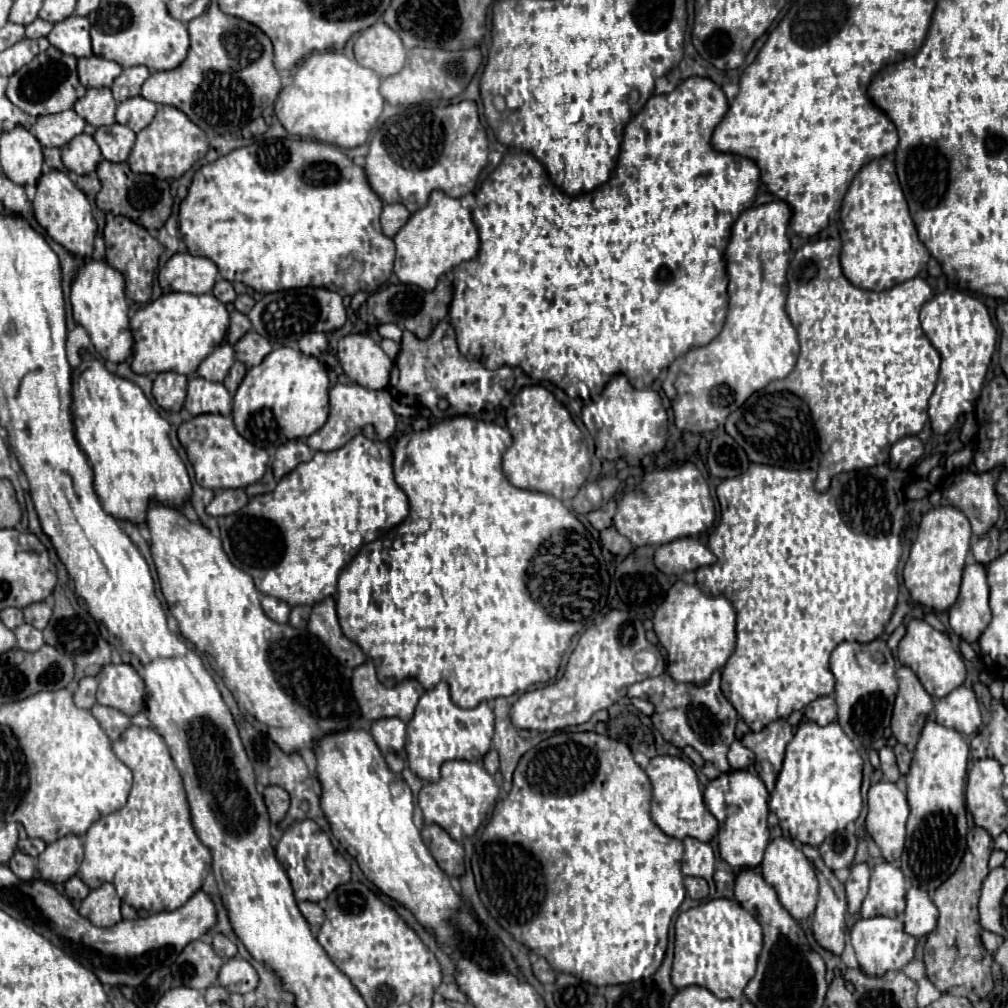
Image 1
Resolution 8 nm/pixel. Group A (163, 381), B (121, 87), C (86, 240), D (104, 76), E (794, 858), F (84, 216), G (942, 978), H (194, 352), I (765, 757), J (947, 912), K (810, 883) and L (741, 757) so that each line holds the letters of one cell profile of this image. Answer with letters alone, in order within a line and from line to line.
A
B
C F
D
E K
G J
H
I
L

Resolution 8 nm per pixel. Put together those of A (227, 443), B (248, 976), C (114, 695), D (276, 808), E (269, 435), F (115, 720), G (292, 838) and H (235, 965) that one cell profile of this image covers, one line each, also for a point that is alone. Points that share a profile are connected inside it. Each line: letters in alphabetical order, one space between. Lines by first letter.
A
B H
C
D
E
F
G

